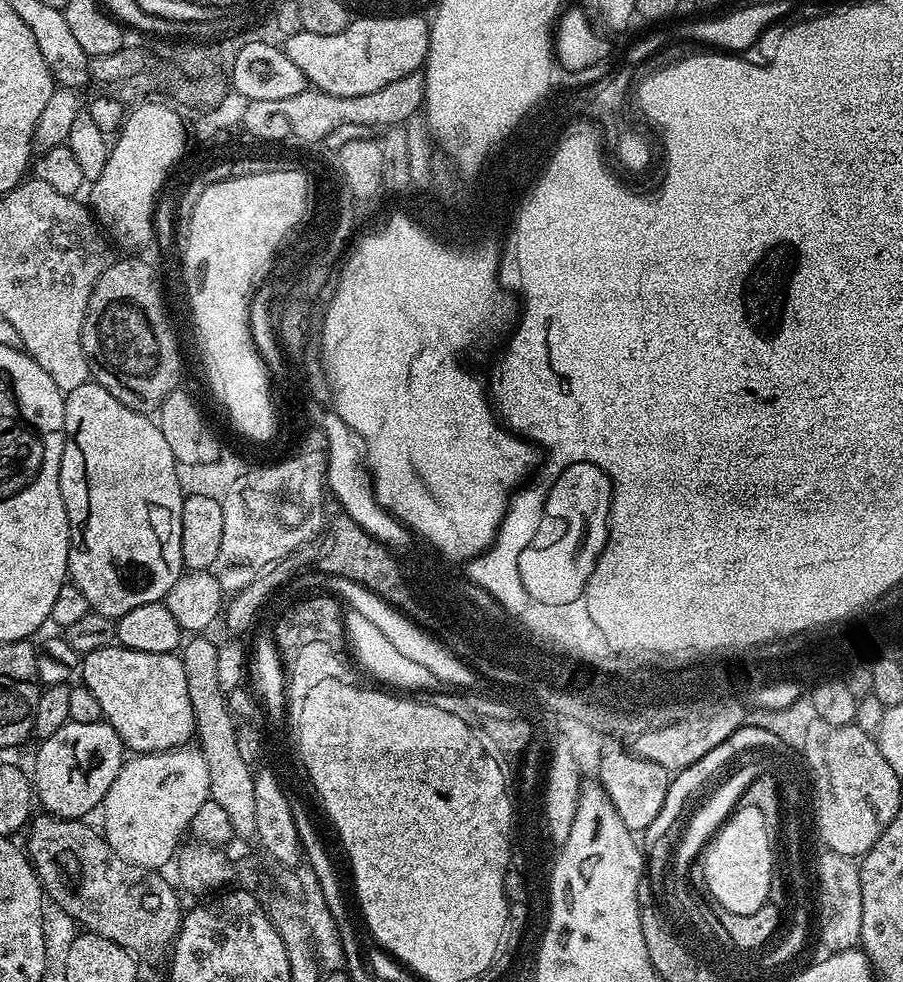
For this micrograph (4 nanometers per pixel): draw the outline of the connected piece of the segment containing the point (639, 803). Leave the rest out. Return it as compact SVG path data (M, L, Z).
M610 747L598 757L599 783L608 791L610 802L614 802L614 810L618 810L618 818L626 822L626 826L634 834L643 833L644 829L654 822L658 810L666 802L668 793L669 769L658 762L643 760L635 751L623 752L620 748Z

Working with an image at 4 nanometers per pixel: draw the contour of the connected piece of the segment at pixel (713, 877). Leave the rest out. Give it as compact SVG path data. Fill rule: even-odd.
M737 807L706 844L702 859L706 866L703 887L717 901L719 907L734 914L746 914L756 908L768 888L770 853L768 840L764 840L764 813L754 808Z

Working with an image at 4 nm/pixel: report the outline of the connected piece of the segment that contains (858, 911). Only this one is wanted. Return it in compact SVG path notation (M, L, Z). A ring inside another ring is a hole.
M827 851L820 863L818 876L822 879L821 898L815 923L818 925L818 944L828 954L848 954L859 945L862 934L862 882L860 865L853 857Z

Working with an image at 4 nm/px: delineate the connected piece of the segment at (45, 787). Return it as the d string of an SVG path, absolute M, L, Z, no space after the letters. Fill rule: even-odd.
M67 722L56 733L50 737L46 737L39 741L40 749L36 752L36 776L34 772L34 792L40 800L44 803L43 811L45 813L60 817L62 819L79 820L87 817L87 812L94 813L101 807L104 800L104 795L110 788L110 784L114 782L115 776L118 774L121 766L123 766L126 759L126 745L120 739L120 735L106 722Z

